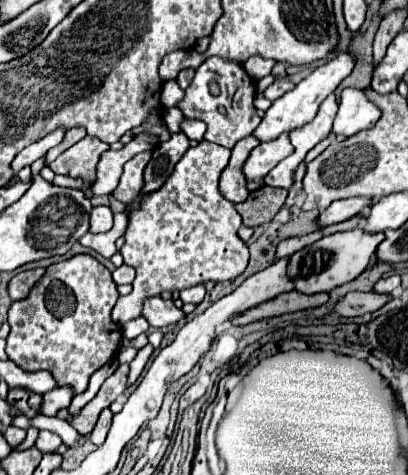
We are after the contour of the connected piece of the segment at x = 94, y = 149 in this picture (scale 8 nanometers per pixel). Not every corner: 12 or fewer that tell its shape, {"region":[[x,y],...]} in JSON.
{"region":[[86,135],[48,167],[56,175],[96,181],[108,143]]}

